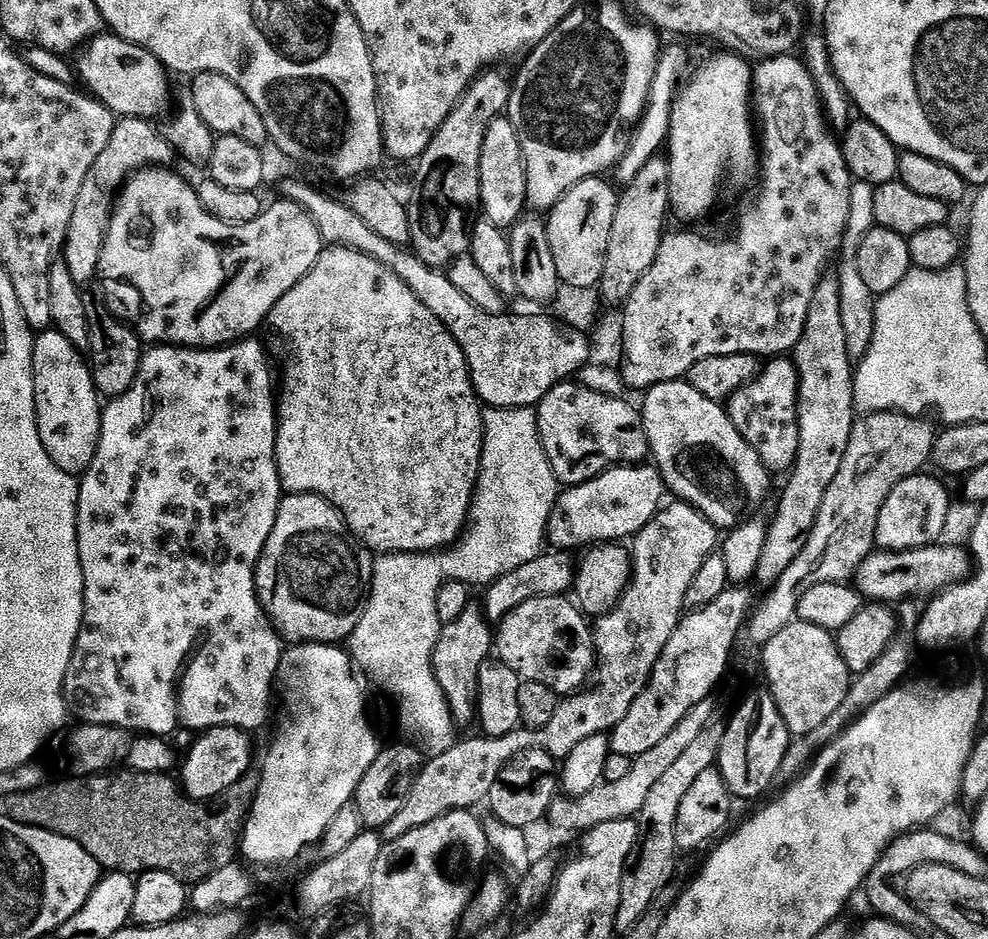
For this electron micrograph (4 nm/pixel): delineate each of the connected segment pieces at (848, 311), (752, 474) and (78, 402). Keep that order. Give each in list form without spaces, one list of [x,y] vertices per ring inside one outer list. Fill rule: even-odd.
[[[855,181],[851,189],[850,218],[847,219],[846,234],[841,244],[840,258],[842,266],[838,271],[841,282],[841,318],[846,330],[848,356],[854,362],[863,361],[873,342],[873,332],[876,326],[875,292],[863,281],[862,272],[858,267],[857,258],[865,241],[866,234],[877,225],[874,214],[875,187],[868,183]]]
[[[687,379],[671,380],[665,384],[656,384],[643,393],[642,415],[644,429],[648,435],[650,456],[655,467],[660,470],[660,477],[665,482],[667,491],[683,503],[694,507],[720,530],[731,530],[741,523],[744,511],[748,508],[752,496],[748,492],[756,492],[760,488],[760,479],[766,476],[766,469],[760,463],[759,454],[753,450],[738,434],[734,422],[728,417],[727,407],[719,400],[706,398],[706,394],[698,394]]]
[[[57,330],[39,333],[36,341],[36,417],[40,437],[46,446],[48,456],[63,472],[83,474],[94,462],[100,445],[100,421],[102,419],[102,397],[92,381],[89,361],[80,357],[81,349],[69,337]]]

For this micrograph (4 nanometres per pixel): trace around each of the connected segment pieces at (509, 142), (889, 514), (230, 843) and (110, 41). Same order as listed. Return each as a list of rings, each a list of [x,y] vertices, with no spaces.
[[[501,114],[494,122],[490,122],[486,130],[486,142],[482,144],[480,208],[486,219],[494,222],[494,226],[508,230],[525,215],[527,202],[522,142],[518,138],[518,130],[514,130],[514,122]]]
[[[929,474],[907,476],[886,498],[882,510],[878,514],[878,530],[876,531],[876,548],[885,552],[901,552],[926,548],[937,543],[938,534],[950,523],[948,512],[948,492]]]
[[[120,770],[115,774],[101,774],[98,776],[85,776],[83,778],[71,778],[72,780],[64,780],[61,784],[49,782],[38,790],[30,790],[26,794],[18,794],[12,796],[6,801],[7,815],[18,821],[20,824],[35,824],[38,828],[45,828],[59,836],[70,838],[74,842],[78,842],[91,856],[98,861],[101,869],[107,870],[109,873],[127,872],[129,874],[143,874],[146,872],[165,872],[166,874],[174,874],[180,880],[185,882],[199,882],[208,876],[214,874],[227,864],[233,863],[238,856],[238,834],[230,834],[226,830],[226,826],[216,818],[206,816],[206,809],[209,807],[207,803],[202,802],[202,810],[200,810],[199,800],[192,799],[179,783],[172,781],[171,775],[162,773],[142,773],[131,770]]]
[[[115,34],[99,35],[83,49],[84,80],[87,89],[117,117],[156,118],[164,108],[164,76],[166,69],[150,50],[121,40]]]

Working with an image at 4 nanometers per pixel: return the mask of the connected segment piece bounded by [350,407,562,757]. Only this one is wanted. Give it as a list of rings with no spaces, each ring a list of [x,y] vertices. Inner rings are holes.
[[[485,407],[484,453],[466,531],[455,544],[443,550],[390,552],[375,557],[372,565],[372,590],[362,618],[352,631],[350,655],[355,667],[365,677],[368,675],[382,691],[389,692],[394,699],[400,700],[401,726],[413,736],[411,739],[429,757],[450,750],[458,740],[457,722],[452,717],[448,699],[432,665],[432,655],[440,641],[442,627],[438,618],[438,590],[447,580],[461,580],[473,586],[490,586],[505,572],[513,572],[518,570],[518,566],[526,566],[526,562],[534,562],[534,558],[538,558],[545,551],[550,514],[561,491],[562,485],[550,466],[550,458],[540,437],[537,409]]]

